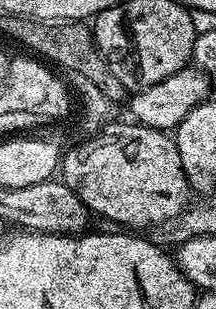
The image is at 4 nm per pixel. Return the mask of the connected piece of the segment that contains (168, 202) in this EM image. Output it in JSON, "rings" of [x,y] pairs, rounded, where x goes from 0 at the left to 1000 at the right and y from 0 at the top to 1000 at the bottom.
{"rings":[[[519,395],[454,434],[361,456],[356,469],[296,489],[278,521],[282,583],[366,638],[417,689],[468,696],[556,735],[606,744],[750,735],[852,683],[884,641],[884,605],[838,537],[806,443],[750,417],[671,411],[639,395],[551,401]]]}

